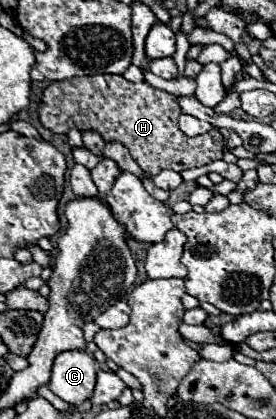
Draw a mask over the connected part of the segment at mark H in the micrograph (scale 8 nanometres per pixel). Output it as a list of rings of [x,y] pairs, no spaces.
[[[91,75],[55,81],[43,91],[39,107],[43,127],[55,133],[67,133],[73,127],[79,131],[95,129],[105,141],[123,143],[137,165],[151,177],[163,169],[185,171],[223,157],[225,141],[219,131],[215,137],[187,137],[177,125],[179,115],[181,107],[175,95],[147,83],[131,83],[123,75]]]

